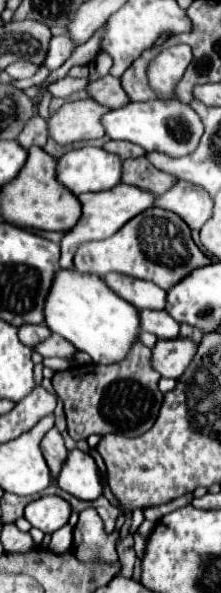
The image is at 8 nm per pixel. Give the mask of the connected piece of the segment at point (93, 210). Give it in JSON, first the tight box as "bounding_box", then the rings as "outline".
{"bounding_box":[59,185,153,269],"outline":[[[117,185],[109,191],[97,191],[97,193],[83,193],[77,195],[77,199],[81,201],[81,219],[75,223],[75,227],[71,231],[67,231],[59,243],[61,247],[61,259],[59,259],[59,267],[61,269],[73,269],[73,255],[79,249],[81,243],[87,241],[101,241],[111,237],[113,233],[117,233],[129,219],[133,219],[135,215],[139,215],[141,211],[149,209],[153,205],[153,197],[151,193],[139,189],[139,187],[131,187],[131,185]]]}

